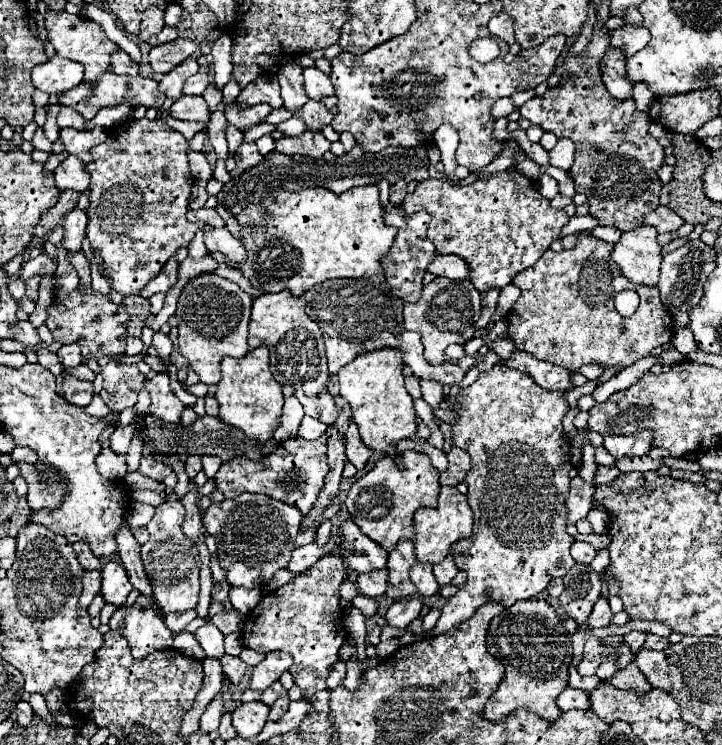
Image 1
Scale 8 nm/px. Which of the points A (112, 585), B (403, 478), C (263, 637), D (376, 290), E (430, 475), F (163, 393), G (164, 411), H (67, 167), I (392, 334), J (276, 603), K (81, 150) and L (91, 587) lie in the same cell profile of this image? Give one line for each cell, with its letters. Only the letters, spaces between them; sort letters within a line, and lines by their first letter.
A
B E
C J
D I
F G
H
K
L

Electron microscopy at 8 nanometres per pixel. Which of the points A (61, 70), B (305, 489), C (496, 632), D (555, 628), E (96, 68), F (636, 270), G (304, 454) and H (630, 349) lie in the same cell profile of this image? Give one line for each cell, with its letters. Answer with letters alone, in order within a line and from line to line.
A
B G
C D
E
F
H

